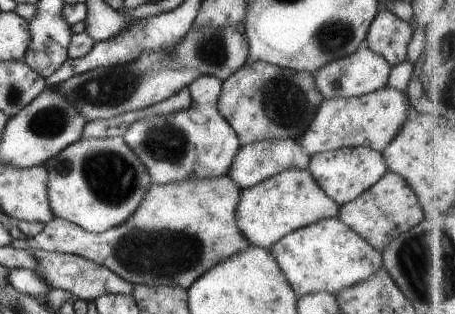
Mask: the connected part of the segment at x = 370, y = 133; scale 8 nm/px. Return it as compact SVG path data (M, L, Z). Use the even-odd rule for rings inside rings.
M389 85L361 96L324 100L310 127L296 141L311 157L318 152L352 146L366 146L382 153L401 131L410 109L407 91L401 92Z

